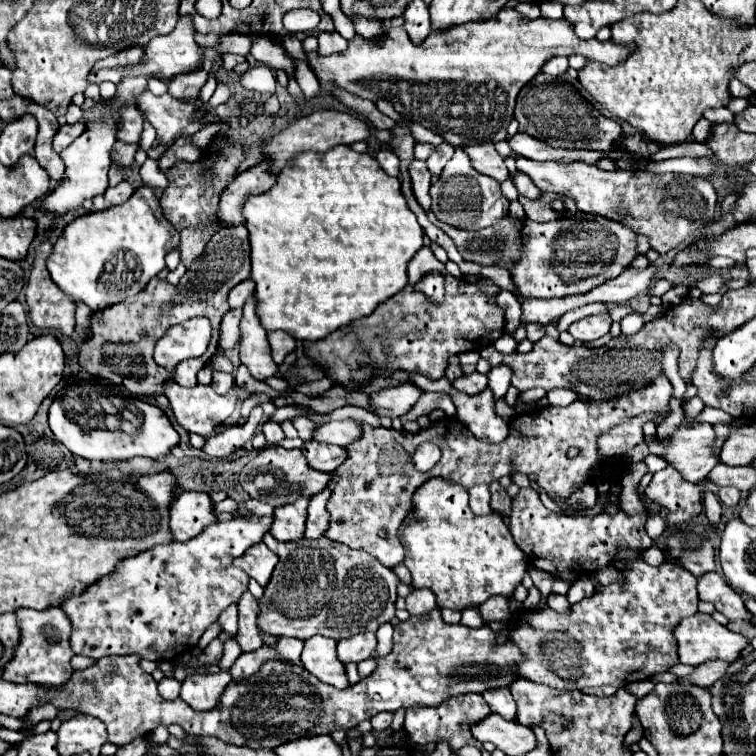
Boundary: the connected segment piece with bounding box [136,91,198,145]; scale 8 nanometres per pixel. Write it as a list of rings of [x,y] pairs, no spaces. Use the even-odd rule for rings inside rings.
[[[144,91],[136,97],[136,107],[142,117],[158,131],[160,143],[172,141],[172,137],[180,137],[180,129],[192,123],[192,113],[198,109],[196,103],[180,103],[170,93],[160,97]]]

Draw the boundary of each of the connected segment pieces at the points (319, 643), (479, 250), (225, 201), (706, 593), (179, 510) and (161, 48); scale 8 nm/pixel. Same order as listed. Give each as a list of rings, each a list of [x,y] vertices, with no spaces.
[[[314,635],[306,639],[300,661],[312,675],[316,675],[324,683],[330,683],[336,689],[346,689],[350,685],[346,667],[336,657],[336,641],[328,637]]]
[[[432,211],[426,213],[428,219],[440,227],[456,245],[456,249],[460,251],[462,259],[464,261],[472,261],[472,263],[478,263],[482,267],[486,265],[496,265],[496,263],[506,263],[506,265],[512,265],[512,261],[518,261],[520,259],[520,253],[522,253],[522,237],[520,237],[520,229],[524,227],[524,221],[520,219],[510,219],[510,217],[504,217],[502,221],[498,221],[496,225],[492,227],[484,227],[480,231],[466,231],[466,229],[456,229],[452,225],[446,225],[442,221],[436,219],[436,215]]]
[[[258,163],[256,167],[240,173],[230,185],[228,189],[224,189],[224,193],[220,195],[220,207],[218,207],[218,217],[222,225],[240,225],[244,223],[242,217],[242,203],[250,197],[250,195],[260,195],[266,193],[274,183],[276,177],[268,173],[266,163]]]
[[[706,573],[698,579],[698,595],[702,601],[710,601],[716,605],[716,611],[726,615],[730,621],[742,619],[752,623],[752,615],[744,607],[742,597],[718,575],[718,573]]]
[[[182,491],[170,509],[170,529],[176,541],[188,541],[200,535],[210,523],[218,521],[214,501],[208,493]]]
[[[180,17],[176,29],[164,37],[154,37],[150,43],[148,43],[148,49],[144,51],[144,57],[140,59],[140,63],[136,65],[128,65],[128,67],[116,67],[116,69],[100,69],[96,73],[90,73],[88,75],[88,83],[104,83],[104,81],[112,81],[112,83],[120,83],[126,75],[128,77],[138,77],[138,75],[144,75],[144,77],[156,77],[156,79],[172,79],[180,73],[190,73],[190,71],[196,71],[200,69],[200,65],[204,63],[204,53],[202,53],[202,47],[194,43],[194,25],[192,25],[192,19],[190,17]]]

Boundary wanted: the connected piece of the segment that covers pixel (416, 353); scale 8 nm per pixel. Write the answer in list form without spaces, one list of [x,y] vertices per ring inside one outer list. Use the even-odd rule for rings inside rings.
[[[426,245],[410,261],[408,277],[408,285],[388,301],[380,303],[372,315],[356,319],[320,341],[304,343],[306,355],[318,367],[328,371],[334,385],[342,385],[346,391],[356,391],[366,387],[372,379],[386,377],[392,371],[420,373],[434,381],[444,377],[450,355],[480,351],[502,337],[504,311],[494,303],[500,287],[490,279],[486,279],[484,285],[472,285],[464,279],[452,277],[444,263],[440,263]],[[424,273],[440,273],[446,277],[446,293],[440,305],[432,305],[424,293],[416,291],[416,281],[420,281]]]

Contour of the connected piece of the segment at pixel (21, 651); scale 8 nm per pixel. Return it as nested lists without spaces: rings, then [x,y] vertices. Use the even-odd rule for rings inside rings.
[[[60,607],[34,611],[20,609],[16,611],[18,625],[22,631],[22,641],[16,647],[14,659],[4,667],[4,679],[12,683],[38,683],[38,685],[62,685],[72,677],[70,659],[74,657],[70,649],[70,633],[72,625],[68,615]]]

